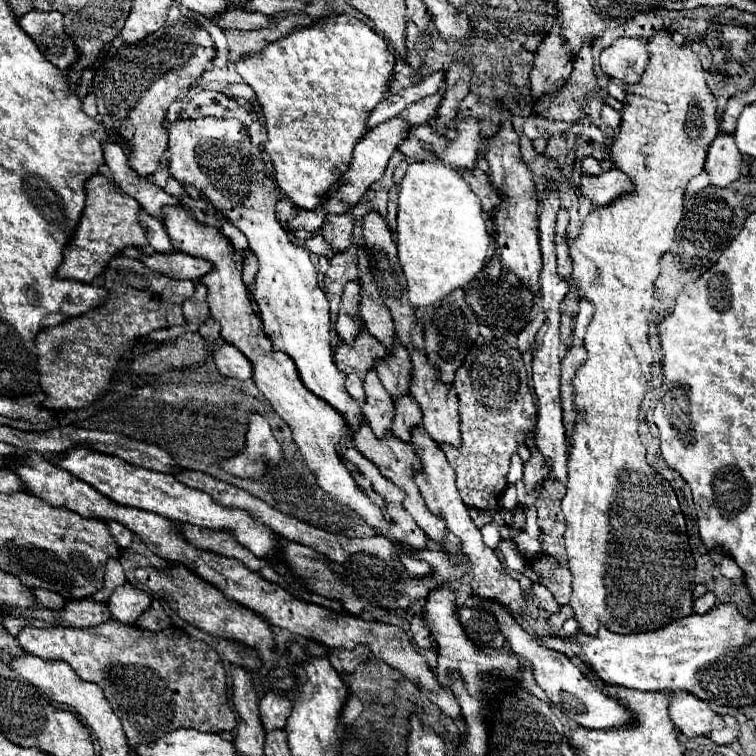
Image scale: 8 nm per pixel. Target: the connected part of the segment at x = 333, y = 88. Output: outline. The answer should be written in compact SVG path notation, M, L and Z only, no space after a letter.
M349 14L329 16L311 28L293 30L281 42L269 44L261 54L245 56L237 62L237 72L255 90L265 112L269 136L265 152L273 162L275 182L295 208L315 210L331 186L343 178L355 144L367 132L367 114L387 96L395 62L389 42Z

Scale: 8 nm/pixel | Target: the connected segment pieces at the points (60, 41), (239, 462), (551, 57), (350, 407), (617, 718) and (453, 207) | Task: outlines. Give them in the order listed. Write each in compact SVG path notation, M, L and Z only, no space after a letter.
M31 10L19 18L19 26L35 40L43 56L61 70L71 68L79 60L75 42L63 30L63 16L59 12Z
M253 414L249 420L249 432L247 432L247 450L243 452L243 458L231 458L223 462L223 470L227 470L233 476L251 476L261 478L265 472L267 460L279 460L281 448L277 440L273 438L273 432L267 424L267 420L259 414Z
M555 20L553 30L547 34L547 38L539 44L535 52L535 68L531 70L531 96L539 100L541 96L551 96L559 92L559 86L567 82L573 64L569 58L569 46L563 44L563 38L559 36L559 22Z
M237 118L177 120L173 124L165 120L165 126L169 130L171 176L181 182L199 210L205 210L209 202L217 214L237 226L259 262L255 274L255 300L261 308L263 332L271 338L273 350L289 354L309 392L331 404L345 418L351 432L357 432L365 424L365 416L361 404L345 390L343 382L347 376L333 360L327 296L317 282L309 252L303 246L293 244L291 236L275 218L277 188L265 174L263 152L251 142L249 130Z
M481 602L481 606L493 606L493 614L501 626L503 636L509 640L511 650L515 656L519 656L521 660L529 662L533 668L533 676L535 682L539 684L539 688L545 690L545 694L549 696L551 704L557 706L569 720L577 722L583 728L593 728L593 730L611 730L611 728L625 728L629 724L633 724L633 714L631 710L627 710L625 706L621 706L619 700L607 696L603 690L599 690L597 686L593 686L585 674L581 672L581 668L577 664L573 664L565 654L555 652L555 650L547 650L545 646L541 646L541 642L533 636L529 636L521 626L515 624L513 616L499 604L495 602Z
M467 116L457 126L457 136L449 140L447 154L431 162L409 164L403 182L399 184L397 210L397 250L413 308L423 308L439 302L457 288L467 286L483 268L491 236L481 210L481 200L471 192L459 170L473 170L485 140L479 130L479 120Z

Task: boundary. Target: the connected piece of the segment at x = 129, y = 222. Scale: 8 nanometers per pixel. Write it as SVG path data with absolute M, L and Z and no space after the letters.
M97 174L85 184L87 188L87 204L81 216L81 224L75 232L73 242L65 248L65 258L61 268L57 270L59 278L71 278L81 282L93 282L97 276L101 276L109 264L109 260L119 254L125 248L145 248L145 228L139 224L139 212L141 206L135 202L135 198L127 196L119 186L113 182L113 178Z

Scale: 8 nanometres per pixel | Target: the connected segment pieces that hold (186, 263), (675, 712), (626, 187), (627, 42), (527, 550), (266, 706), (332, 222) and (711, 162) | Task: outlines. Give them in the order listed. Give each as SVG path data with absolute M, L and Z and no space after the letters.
M153 252L153 254L145 254L141 262L147 268L175 280L201 280L213 268L211 262L183 254L183 252L171 252L171 254Z
M673 692L669 702L669 716L675 726L681 728L681 732L687 738L707 736L715 728L723 728L725 722L721 716L717 716L707 702L687 694L687 692Z
M617 168L603 172L599 176L583 176L581 178L581 196L589 198L595 206L605 206L621 198L623 194L631 194L631 180Z
M619 38L611 48L601 52L599 58L599 66L603 70L603 74L607 74L609 78L621 80L623 84L635 84L639 82L641 74L645 72L645 66L649 64L649 52L647 52L647 38Z
M519 532L519 534L513 538L513 542L517 542L519 550L521 550L527 558L535 558L535 556L541 552L541 544L539 544L535 538L531 538L527 532Z
M269 690L261 698L261 718L263 718L263 728L267 732L275 728L283 728L287 724L287 718L291 714L291 700L287 698L287 692L279 690Z
M333 214L325 218L325 224L321 228L323 238L337 250L343 252L353 242L353 214Z
M721 134L713 140L703 170L709 174L711 186L727 188L741 176L741 162L743 156L735 146L735 138L731 134Z

